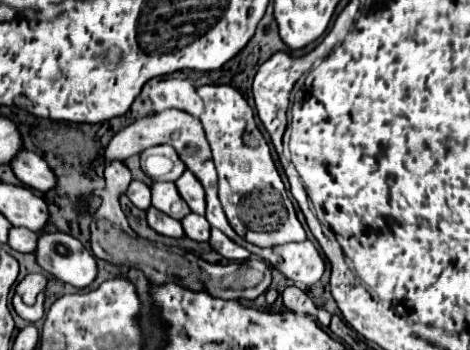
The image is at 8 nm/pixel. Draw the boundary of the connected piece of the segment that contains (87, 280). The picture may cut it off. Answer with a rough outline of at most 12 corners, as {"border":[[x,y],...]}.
{"border":[[68,233],[40,235],[44,271],[78,289],[98,273],[94,255]]}

